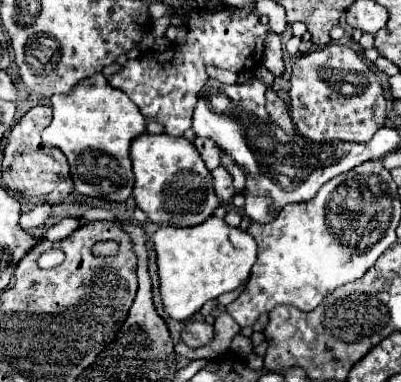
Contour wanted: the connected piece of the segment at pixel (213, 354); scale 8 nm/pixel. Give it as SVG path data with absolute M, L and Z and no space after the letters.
M226 312L216 318L213 326L215 331L214 338L206 346L191 349L182 346L182 342L178 342L174 346L176 354L180 354L180 356L184 356L188 360L198 360L201 358L214 359L225 353L230 348L230 344L232 344L232 338L240 332L241 327Z

